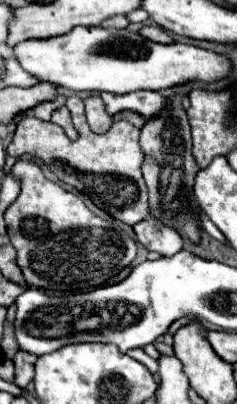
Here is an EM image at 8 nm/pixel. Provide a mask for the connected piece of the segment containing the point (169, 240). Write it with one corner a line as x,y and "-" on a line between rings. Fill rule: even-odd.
153,217
143,219
141,223
133,225
133,229
139,243
143,243
149,251
157,251
165,257
171,257
183,249
183,237
173,227
167,227

